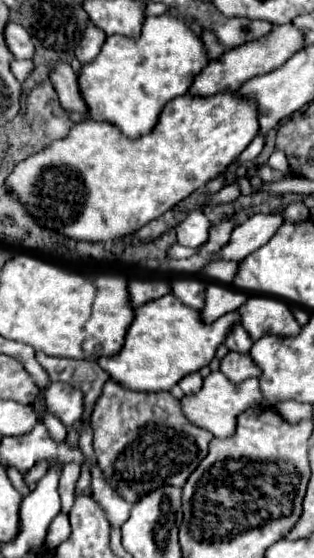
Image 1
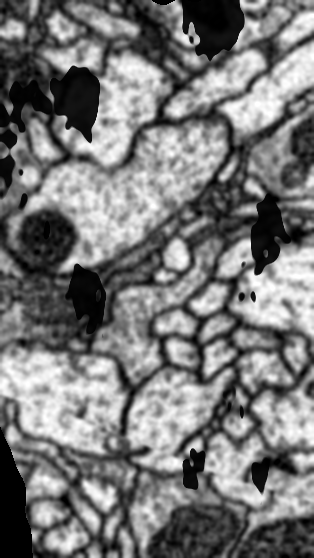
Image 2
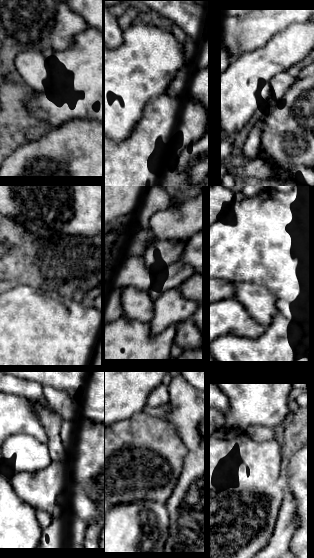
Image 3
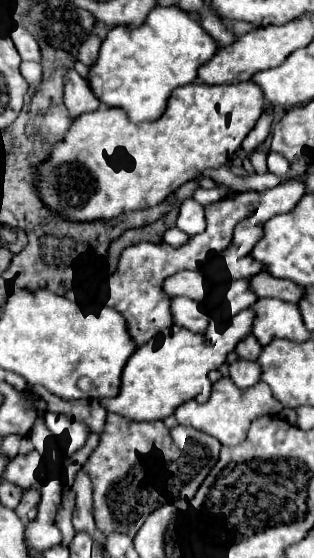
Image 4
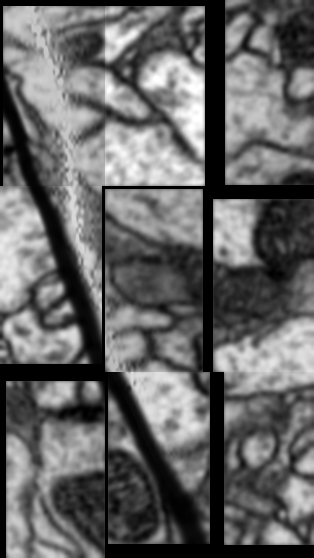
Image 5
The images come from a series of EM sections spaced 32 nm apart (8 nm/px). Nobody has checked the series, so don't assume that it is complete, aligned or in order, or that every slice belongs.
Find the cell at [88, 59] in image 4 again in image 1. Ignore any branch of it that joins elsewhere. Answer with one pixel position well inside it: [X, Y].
[88, 50]

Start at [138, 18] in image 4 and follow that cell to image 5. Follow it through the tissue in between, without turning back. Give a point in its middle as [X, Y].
[230, 40]

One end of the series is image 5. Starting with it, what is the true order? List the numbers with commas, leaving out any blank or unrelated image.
5, 3, 1, 2, 4

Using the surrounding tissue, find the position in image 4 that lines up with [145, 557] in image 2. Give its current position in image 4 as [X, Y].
[101, 501]

